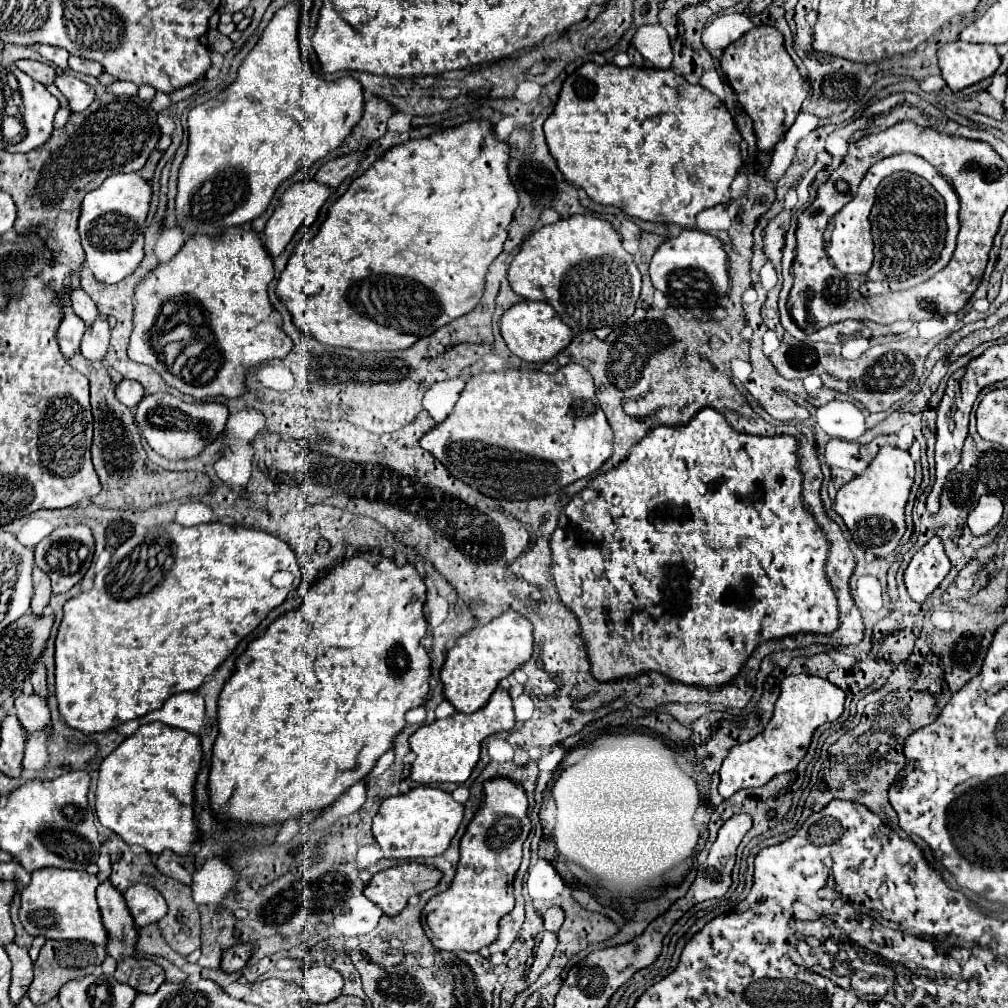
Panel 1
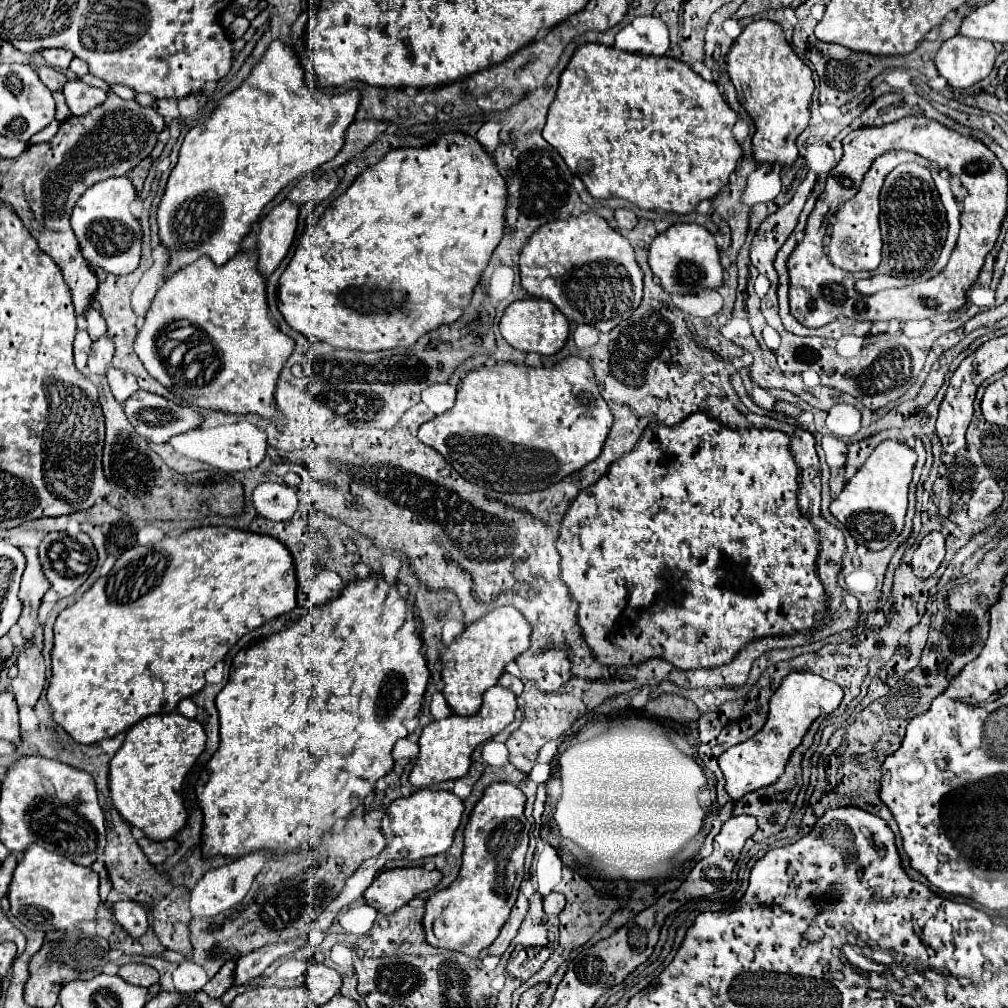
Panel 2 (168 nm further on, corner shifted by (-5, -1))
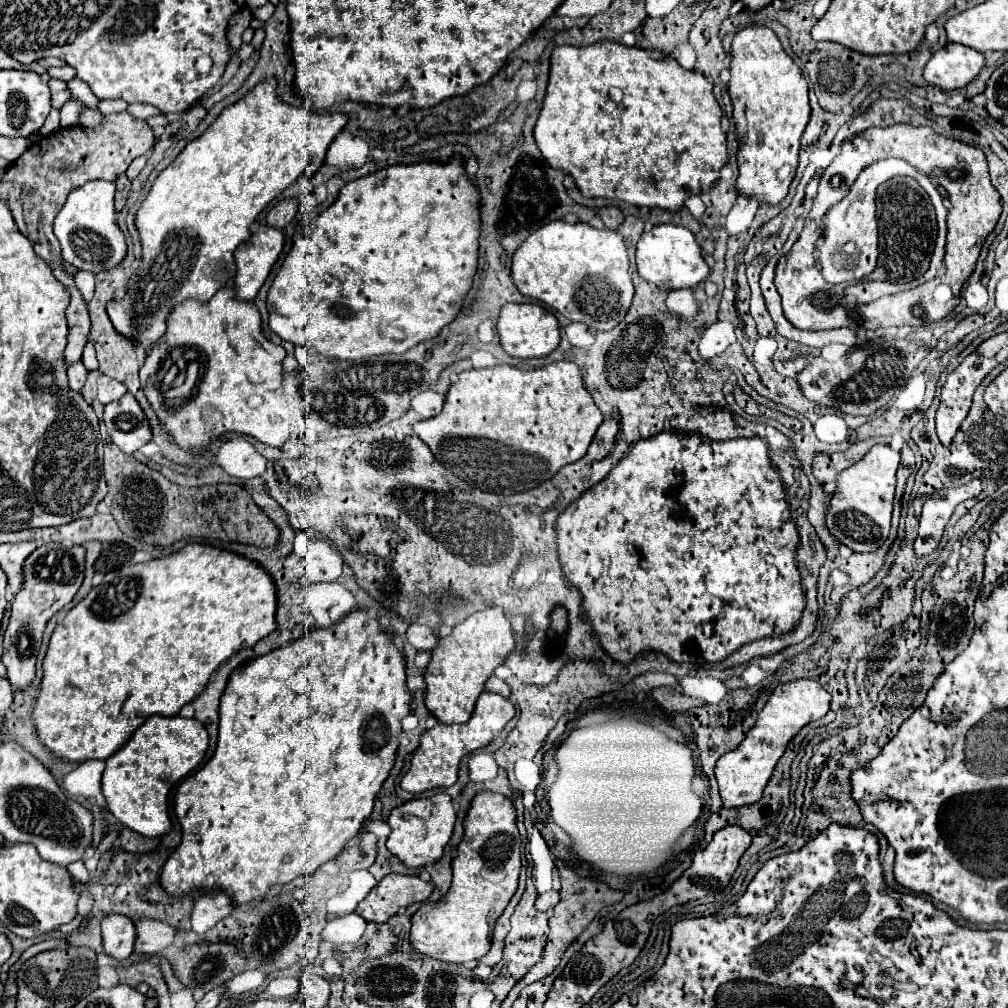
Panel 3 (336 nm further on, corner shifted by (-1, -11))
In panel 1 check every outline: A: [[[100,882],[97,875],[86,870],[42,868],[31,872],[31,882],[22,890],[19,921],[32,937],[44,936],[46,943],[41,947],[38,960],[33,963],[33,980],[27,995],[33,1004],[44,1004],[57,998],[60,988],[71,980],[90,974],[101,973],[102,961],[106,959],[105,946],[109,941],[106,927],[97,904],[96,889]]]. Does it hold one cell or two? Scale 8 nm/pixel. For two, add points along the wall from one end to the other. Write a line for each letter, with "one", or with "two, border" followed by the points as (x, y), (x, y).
A: two, border (46, 939), (83, 939), (104, 947)

